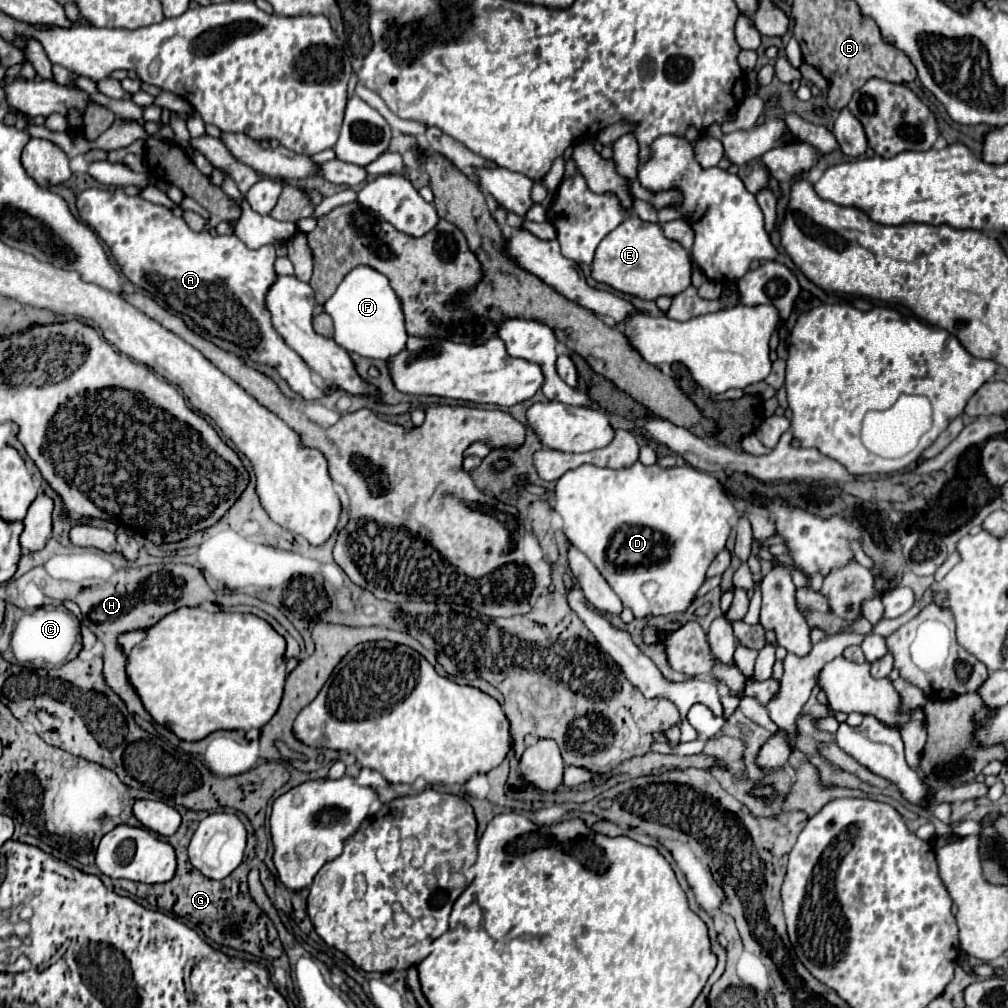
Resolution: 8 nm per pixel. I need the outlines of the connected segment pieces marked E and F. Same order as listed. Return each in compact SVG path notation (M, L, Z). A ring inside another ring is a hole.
M631 216L601 240L591 268L597 282L641 300L657 300L659 296L673 298L691 286L693 262L689 256L691 252L679 242L669 240L659 224L649 224L639 216Z
M357 266L351 270L337 292L325 302L325 312L333 318L335 324L335 342L349 352L387 360L403 350L407 332L403 322L401 306L391 290L387 278L369 266Z

